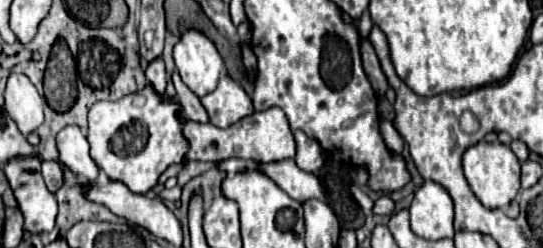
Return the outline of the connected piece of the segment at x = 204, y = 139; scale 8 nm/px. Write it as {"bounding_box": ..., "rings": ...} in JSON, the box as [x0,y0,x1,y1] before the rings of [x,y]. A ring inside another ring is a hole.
{"bounding_box":[181,108,295,162],"rings":[[[267,108],[263,112],[253,112],[251,114],[251,120],[255,122],[253,128],[245,128],[243,122],[237,122],[237,124],[231,124],[229,128],[217,128],[213,124],[197,124],[193,120],[183,120],[181,122],[181,128],[183,128],[183,136],[189,144],[187,152],[185,152],[185,160],[205,160],[205,162],[223,162],[223,160],[229,160],[229,158],[253,158],[257,162],[279,162],[279,160],[287,160],[287,158],[293,158],[295,156],[295,140],[293,140],[293,132],[289,128],[289,122],[285,118],[285,112],[281,108]]]}

